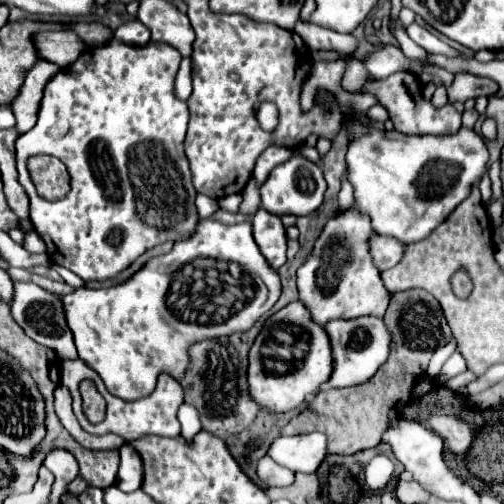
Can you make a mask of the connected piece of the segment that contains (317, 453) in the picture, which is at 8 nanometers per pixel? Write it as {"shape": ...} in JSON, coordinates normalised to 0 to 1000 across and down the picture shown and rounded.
{"shape":[[[637,857],[558,865],[542,873],[530,905],[577,937],[625,937],[637,913],[649,905],[645,885],[649,869]]]}

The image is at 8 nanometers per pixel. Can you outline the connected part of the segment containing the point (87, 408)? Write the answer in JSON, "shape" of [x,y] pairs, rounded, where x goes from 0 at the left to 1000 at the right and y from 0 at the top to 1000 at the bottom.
{"shape":[[[165,754],[157,774],[163,786],[163,810],[173,831],[192,841],[208,831],[210,798],[181,754]]]}

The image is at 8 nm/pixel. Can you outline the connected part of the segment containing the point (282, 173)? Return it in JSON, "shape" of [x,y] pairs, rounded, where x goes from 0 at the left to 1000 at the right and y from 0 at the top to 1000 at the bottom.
{"shape":[[[577,313],[538,337],[534,353],[518,369],[518,409],[530,421],[542,421],[550,429],[565,429],[565,425],[605,429],[605,425],[625,421],[637,409],[645,373],[649,373],[649,365],[645,365],[637,333],[629,325],[601,317],[601,313]]]}

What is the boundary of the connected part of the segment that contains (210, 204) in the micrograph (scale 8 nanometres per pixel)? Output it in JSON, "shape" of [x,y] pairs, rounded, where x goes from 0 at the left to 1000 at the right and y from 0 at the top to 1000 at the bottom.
{"shape":[[[391,385],[391,397],[387,397],[387,409],[391,409],[391,421],[395,421],[395,433],[415,433],[423,421],[435,417],[431,409],[431,397],[407,389],[407,385]]]}

